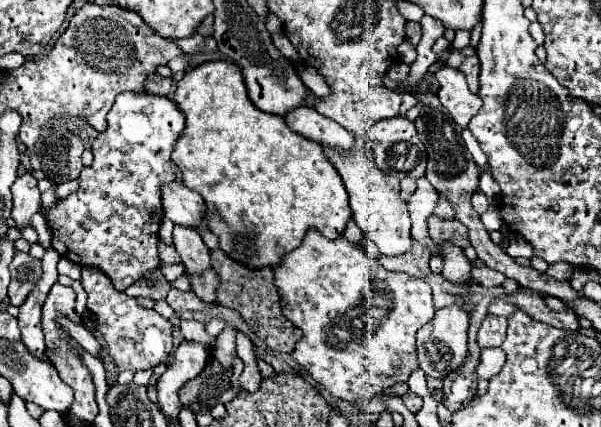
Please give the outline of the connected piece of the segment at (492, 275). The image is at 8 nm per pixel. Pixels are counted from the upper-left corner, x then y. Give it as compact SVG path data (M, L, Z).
M473 266L471 278L473 278L475 282L481 282L481 286L493 288L493 286L501 286L501 284L503 284L505 274L497 272L497 270L491 270L491 268L487 268L487 266Z

